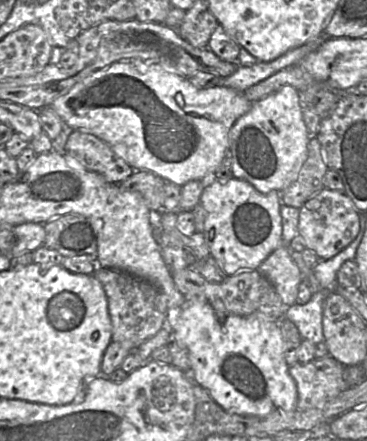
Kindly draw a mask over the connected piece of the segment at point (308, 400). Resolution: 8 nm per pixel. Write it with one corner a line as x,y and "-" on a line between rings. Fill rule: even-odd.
331,356
290,366
298,393
297,409
318,408
348,389
343,380
344,367

